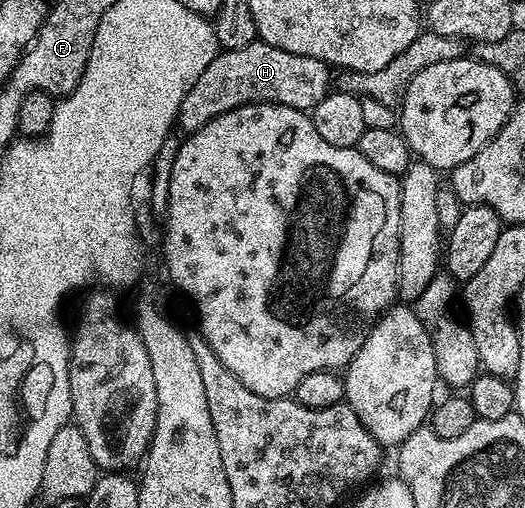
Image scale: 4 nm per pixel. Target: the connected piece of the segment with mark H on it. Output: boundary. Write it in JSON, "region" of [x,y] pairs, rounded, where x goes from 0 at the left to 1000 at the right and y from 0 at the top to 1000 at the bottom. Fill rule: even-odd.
{"region":[[[488,81],[467,96],[419,98],[390,144],[368,159],[368,175],[352,183],[341,209],[339,248],[362,262],[383,254],[406,230],[436,222],[476,203],[533,203],[568,219],[594,219],[634,171],[632,134],[604,112],[573,112],[573,104],[543,104],[520,89]]]}

